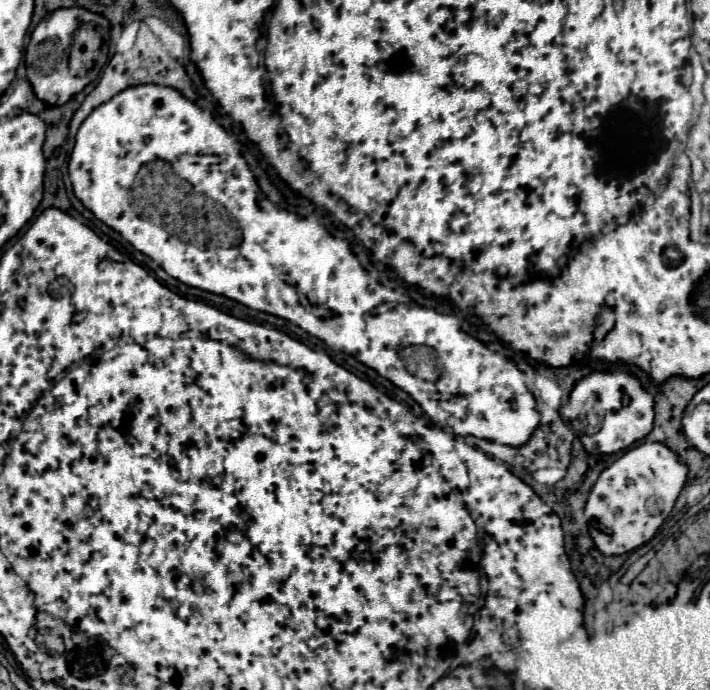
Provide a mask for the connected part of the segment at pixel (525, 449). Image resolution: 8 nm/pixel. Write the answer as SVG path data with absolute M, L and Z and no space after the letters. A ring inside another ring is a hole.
M538 408L540 412L540 424L534 430L534 434L530 436L530 440L524 446L518 448L510 448L510 446L500 446L494 442L482 442L482 448L486 454L496 456L504 462L508 462L512 466L512 460L518 460L522 468L534 472L540 468L568 468L570 464L570 456L572 456L572 440L574 440L574 432L570 430L570 426L560 418L560 414L552 408Z

